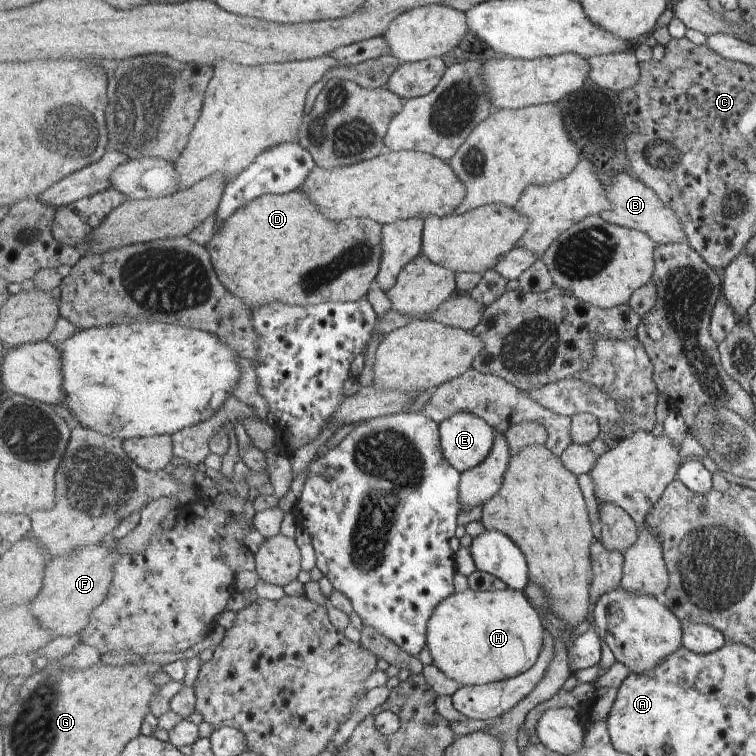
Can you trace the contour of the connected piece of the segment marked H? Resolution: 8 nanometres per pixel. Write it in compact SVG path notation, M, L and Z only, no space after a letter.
M509 586L491 591L468 588L446 598L435 609L428 622L428 650L438 668L461 686L489 684L513 678L533 668L542 653L547 631L541 617L536 606L520 590Z

